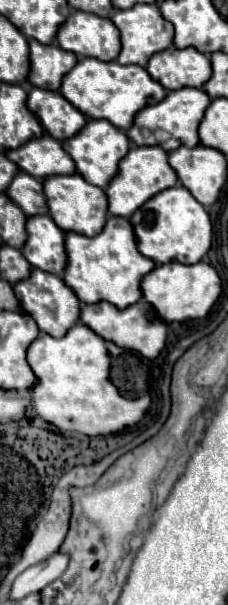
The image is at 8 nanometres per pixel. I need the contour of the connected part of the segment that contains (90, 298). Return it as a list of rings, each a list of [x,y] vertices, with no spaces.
[[[108,217],[104,229],[94,237],[66,233],[66,255],[68,263],[62,279],[76,293],[76,297],[88,305],[108,301],[118,309],[124,309],[140,301],[140,281],[154,267],[154,261],[136,249],[132,225],[124,217]]]

